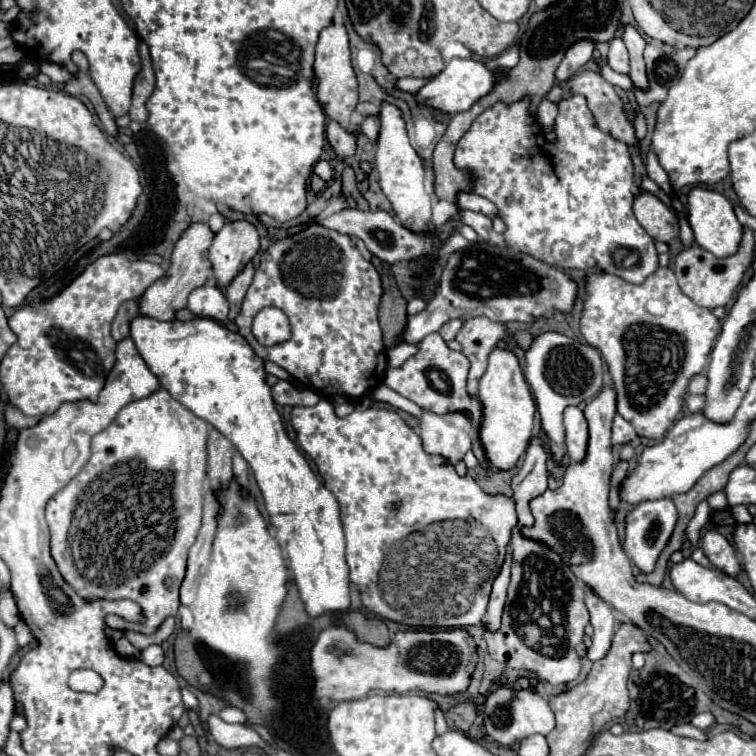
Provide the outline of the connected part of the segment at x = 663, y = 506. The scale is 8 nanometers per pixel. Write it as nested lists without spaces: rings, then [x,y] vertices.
[[[657,499],[653,503],[639,503],[629,515],[627,515],[627,525],[625,525],[625,551],[633,559],[633,563],[643,571],[651,573],[655,569],[655,561],[659,559],[659,553],[667,545],[673,529],[677,523],[677,509],[671,499]]]

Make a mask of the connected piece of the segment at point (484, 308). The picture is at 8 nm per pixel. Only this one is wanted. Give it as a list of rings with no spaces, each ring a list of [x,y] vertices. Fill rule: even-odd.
[[[475,241],[469,247],[455,251],[447,259],[439,283],[439,293],[427,303],[425,311],[407,317],[407,327],[401,335],[401,341],[417,345],[429,333],[439,331],[445,321],[469,319],[477,315],[485,315],[497,323],[531,323],[549,311],[555,313],[555,309],[561,313],[571,311],[575,295],[577,285],[557,267],[537,261],[519,249]]]

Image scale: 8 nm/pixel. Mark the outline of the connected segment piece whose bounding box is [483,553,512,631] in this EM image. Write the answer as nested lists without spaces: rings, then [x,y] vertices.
[[[507,553],[507,559],[493,583],[493,591],[491,591],[491,599],[489,599],[489,607],[487,607],[487,615],[483,619],[483,625],[491,631],[497,631],[501,625],[501,613],[503,613],[503,605],[505,605],[505,597],[507,597],[507,587],[509,587],[511,577],[512,554]]]

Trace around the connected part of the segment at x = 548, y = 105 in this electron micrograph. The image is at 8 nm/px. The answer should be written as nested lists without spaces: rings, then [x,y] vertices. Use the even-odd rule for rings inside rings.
[[[543,99],[541,105],[539,105],[539,111],[537,111],[537,121],[541,125],[541,131],[543,135],[547,137],[547,141],[555,143],[555,117],[557,117],[557,105]]]

